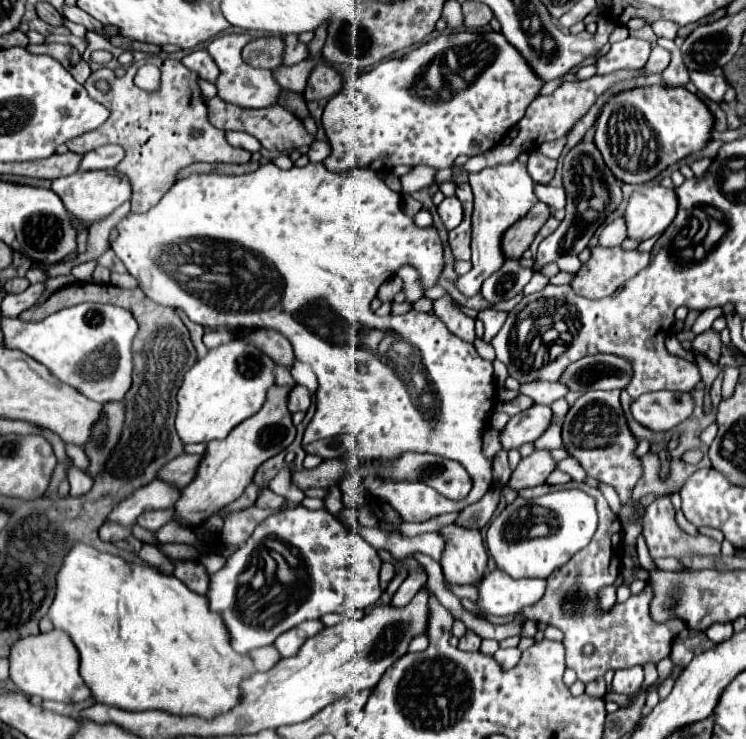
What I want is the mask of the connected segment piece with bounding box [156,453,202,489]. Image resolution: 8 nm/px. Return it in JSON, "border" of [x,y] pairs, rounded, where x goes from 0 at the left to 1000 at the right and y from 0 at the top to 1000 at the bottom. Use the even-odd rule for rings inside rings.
{"border":[[[244,613],[241,618],[236,618],[225,629],[220,629],[220,635],[214,635],[209,648],[225,651],[228,656],[236,656],[239,662],[244,662],[260,648],[268,621],[271,621],[268,616],[249,616],[249,613]]]}

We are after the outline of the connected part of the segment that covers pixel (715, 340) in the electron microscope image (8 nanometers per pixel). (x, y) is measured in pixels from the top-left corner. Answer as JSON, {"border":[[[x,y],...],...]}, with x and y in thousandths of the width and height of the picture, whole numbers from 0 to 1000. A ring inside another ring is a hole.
{"border":[[[949,445],[946,451],[936,453],[936,456],[928,461],[925,475],[928,475],[930,483],[933,483],[933,478],[941,478],[941,480],[946,480],[954,491],[962,491],[962,486],[965,486],[965,475],[968,475],[965,451]]]}

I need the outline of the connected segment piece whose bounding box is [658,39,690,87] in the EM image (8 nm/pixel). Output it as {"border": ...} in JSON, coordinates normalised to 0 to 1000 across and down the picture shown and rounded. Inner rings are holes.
{"border":[[[882,53],[882,61],[890,64],[890,66],[895,66],[898,74],[901,74],[898,88],[895,88],[893,96],[887,99],[893,115],[898,115],[898,118],[917,118],[917,115],[925,110],[925,104],[922,104],[925,96],[920,93],[920,88],[917,88],[917,83],[914,83],[912,66],[906,64],[903,55],[895,55],[895,53]]]}

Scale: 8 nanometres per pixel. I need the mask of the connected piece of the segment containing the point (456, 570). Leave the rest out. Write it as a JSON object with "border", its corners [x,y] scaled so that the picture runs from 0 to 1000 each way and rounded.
{"border":[[[601,710],[592,716],[592,724],[601,729],[590,759],[598,789],[641,792],[651,775],[654,759],[643,721],[638,716]]]}

